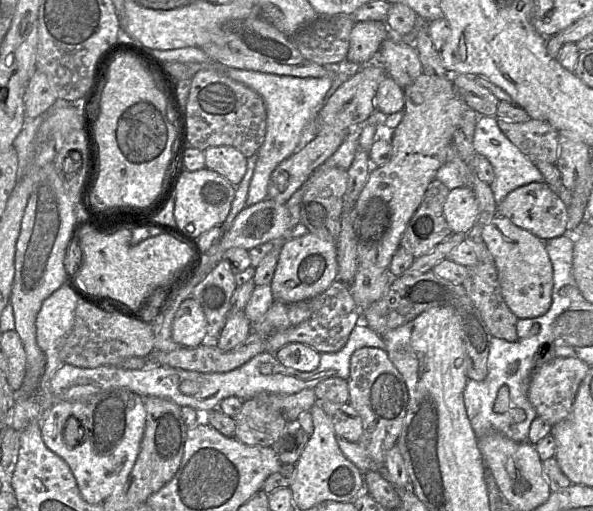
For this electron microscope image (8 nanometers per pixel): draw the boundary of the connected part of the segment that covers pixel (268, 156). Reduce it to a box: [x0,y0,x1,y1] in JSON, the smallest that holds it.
[188,62,332,206]

